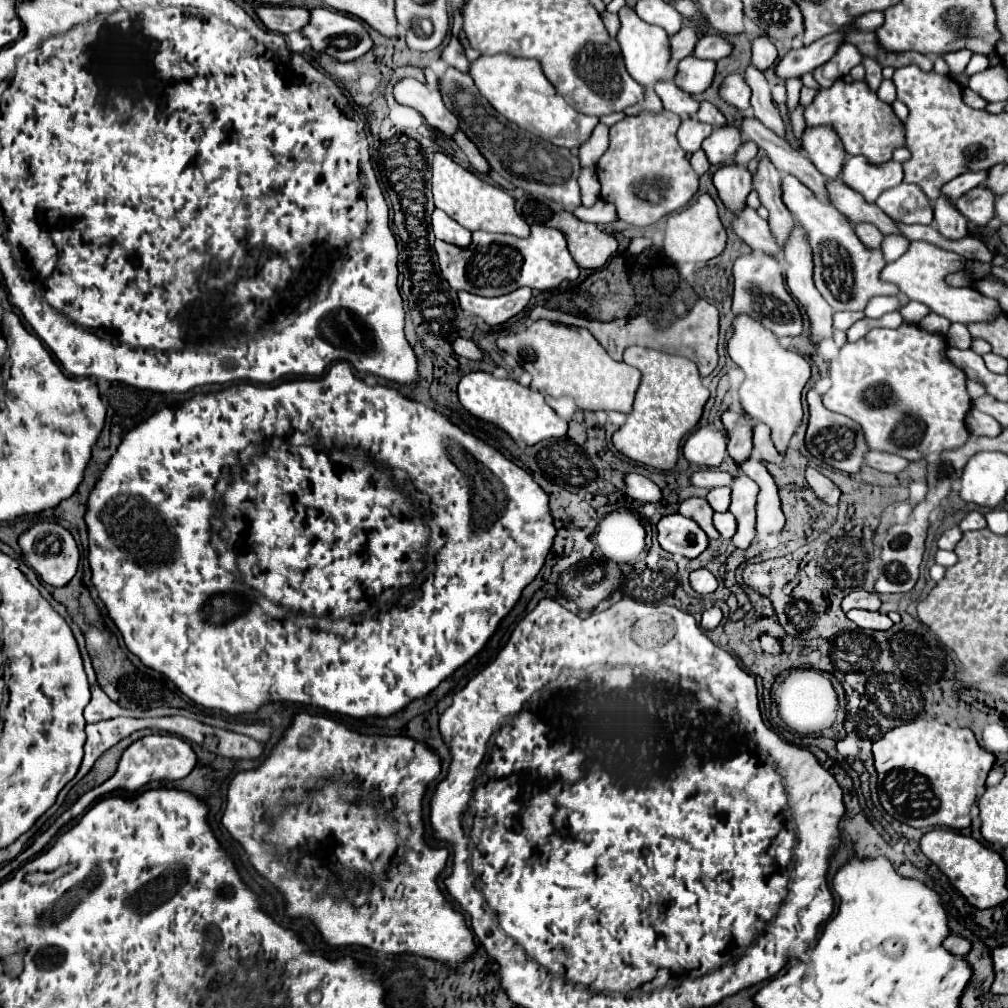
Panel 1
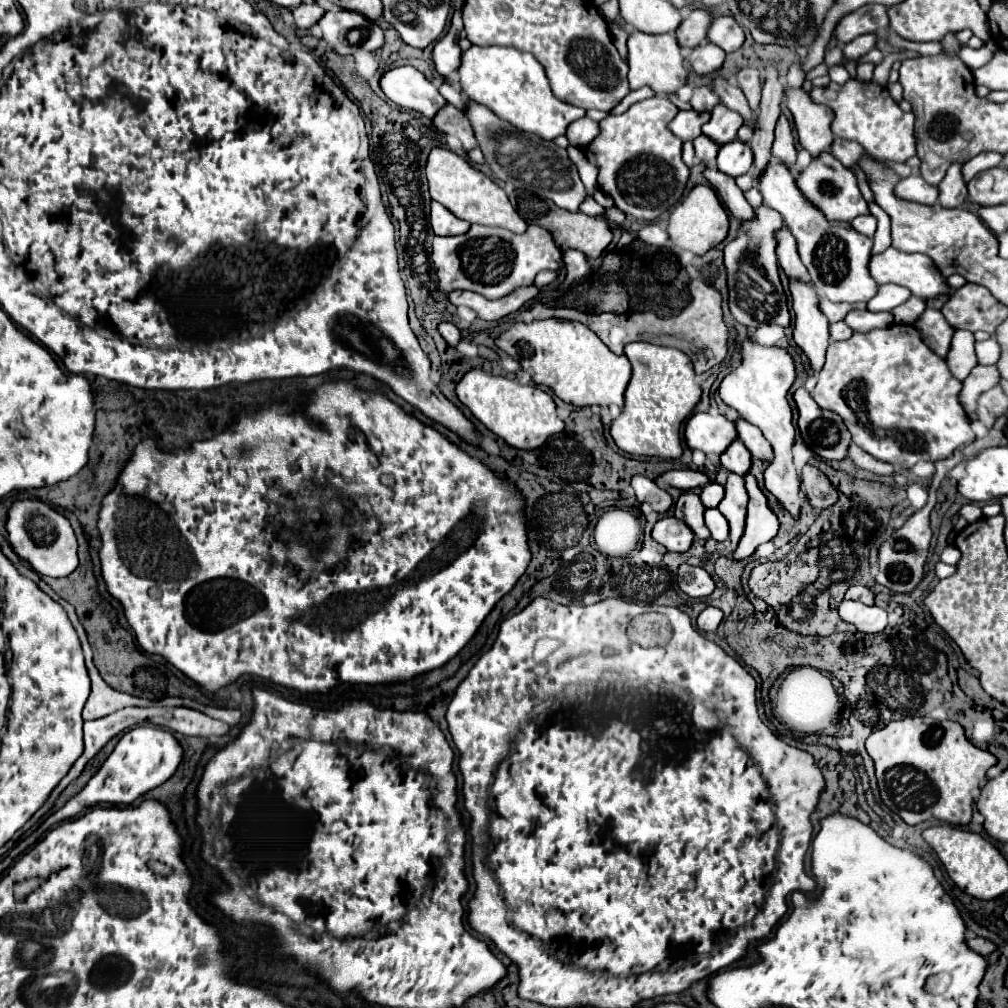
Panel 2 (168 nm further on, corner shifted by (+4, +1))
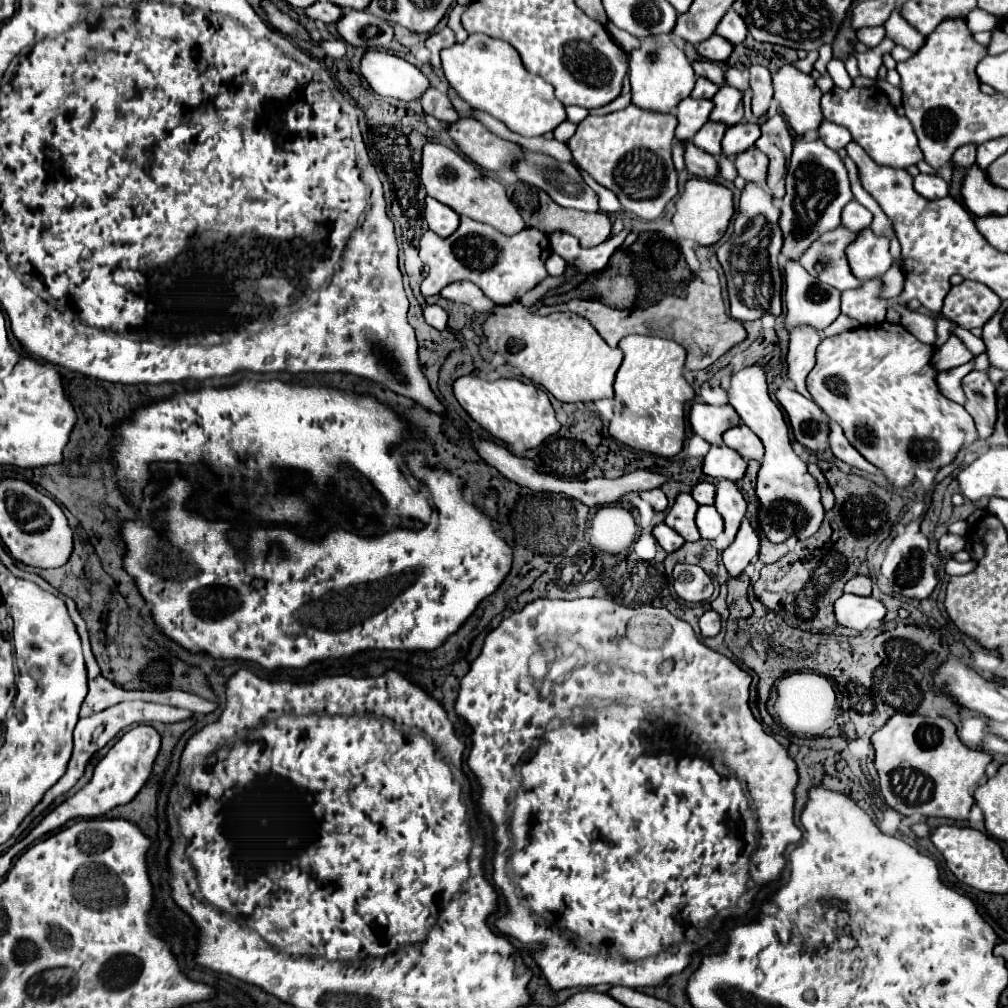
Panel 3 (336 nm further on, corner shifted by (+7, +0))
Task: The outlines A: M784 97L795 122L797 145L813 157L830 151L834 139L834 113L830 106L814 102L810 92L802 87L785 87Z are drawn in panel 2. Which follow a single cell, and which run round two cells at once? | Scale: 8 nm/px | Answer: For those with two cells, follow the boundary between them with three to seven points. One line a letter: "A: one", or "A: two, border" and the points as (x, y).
A: one

